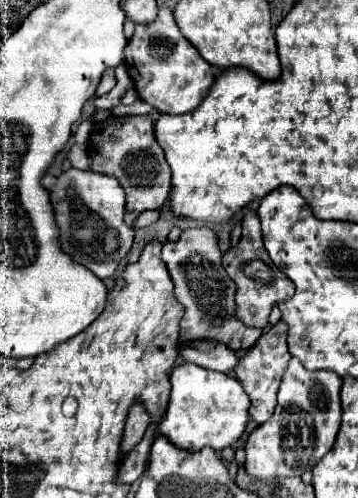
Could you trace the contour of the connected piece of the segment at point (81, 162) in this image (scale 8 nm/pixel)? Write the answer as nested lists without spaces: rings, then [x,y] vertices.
[[[72,145],[70,151],[68,151],[68,159],[70,159],[70,163],[72,163],[74,167],[84,169],[84,165],[86,165],[86,161],[88,161],[88,153],[86,153],[84,147],[80,147],[80,145]]]

